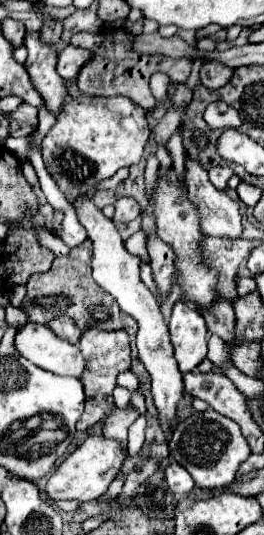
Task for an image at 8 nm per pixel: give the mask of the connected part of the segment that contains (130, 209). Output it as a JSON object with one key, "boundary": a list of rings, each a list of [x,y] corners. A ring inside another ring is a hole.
{"boundary":[[[120,197],[116,201],[116,213],[114,213],[114,221],[118,223],[128,223],[132,219],[136,219],[140,215],[140,205],[134,197]]]}

